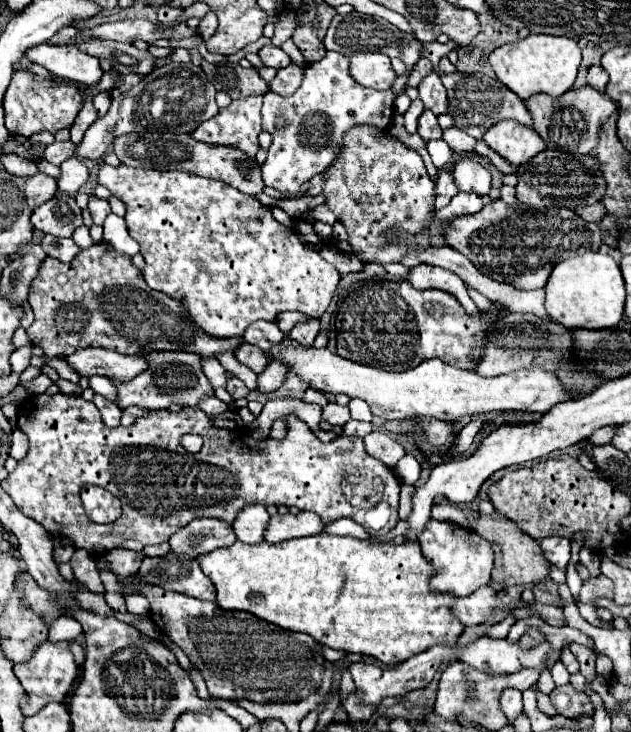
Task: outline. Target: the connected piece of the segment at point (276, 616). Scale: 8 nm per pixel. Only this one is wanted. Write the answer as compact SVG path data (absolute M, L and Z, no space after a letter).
M319 533L277 545L269 545L265 541L247 545L237 541L227 549L215 549L201 555L197 561L217 587L217 605L221 609L249 611L277 627L307 633L331 649L371 655L385 665L407 661L433 645L455 645L465 631L465 625L453 617L455 595L433 593L429 589L433 567L425 561L419 541L405 541L397 545Z

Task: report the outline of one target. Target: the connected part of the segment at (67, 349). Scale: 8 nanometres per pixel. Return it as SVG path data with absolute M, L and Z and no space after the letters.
M109 243L91 245L71 263L61 263L53 257L47 257L31 283L29 303L35 313L33 325L27 329L29 341L35 347L41 347L47 357L69 357L69 353L87 347L105 347L129 355L139 351L191 351L203 357L215 357L221 351L235 351L243 343L243 339L215 339L207 335L191 321L187 309L179 301L149 289L141 271L133 267L131 257L115 251Z

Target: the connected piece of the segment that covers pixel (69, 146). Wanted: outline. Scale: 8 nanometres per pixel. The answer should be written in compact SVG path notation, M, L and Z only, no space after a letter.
M55 141L55 143L51 143L51 145L45 147L45 151L43 151L41 157L43 157L45 161L53 163L53 165L61 165L61 163L63 163L65 159L69 159L73 153L75 153L75 145L73 145L71 141L63 141L63 143Z

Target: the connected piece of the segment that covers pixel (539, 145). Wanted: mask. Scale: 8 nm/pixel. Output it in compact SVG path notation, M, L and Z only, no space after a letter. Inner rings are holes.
M517 121L495 123L487 129L483 141L511 165L521 165L545 149L539 133Z

